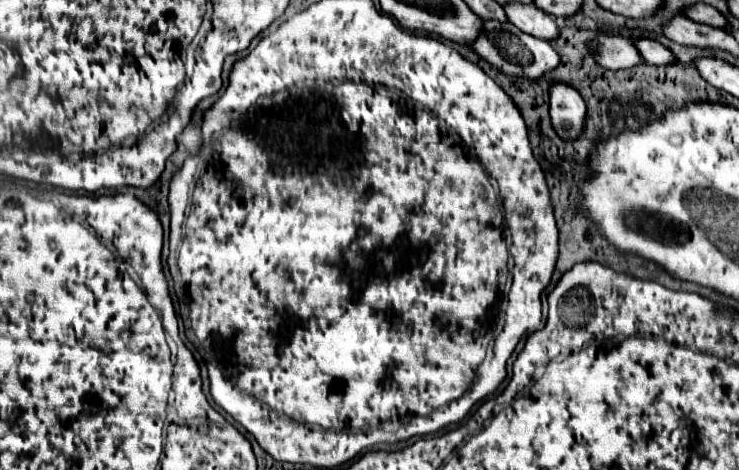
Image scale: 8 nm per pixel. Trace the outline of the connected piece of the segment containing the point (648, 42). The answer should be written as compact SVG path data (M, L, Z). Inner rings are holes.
M638 37L638 39L632 39L634 41L634 47L638 49L638 53L642 55L642 59L648 63L648 65L668 65L674 61L672 53L658 41L650 39L650 37Z

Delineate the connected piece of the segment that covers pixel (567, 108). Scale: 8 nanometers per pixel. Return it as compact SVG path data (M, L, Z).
M568 83L550 85L550 119L562 139L578 137L584 127L586 105L582 95Z

